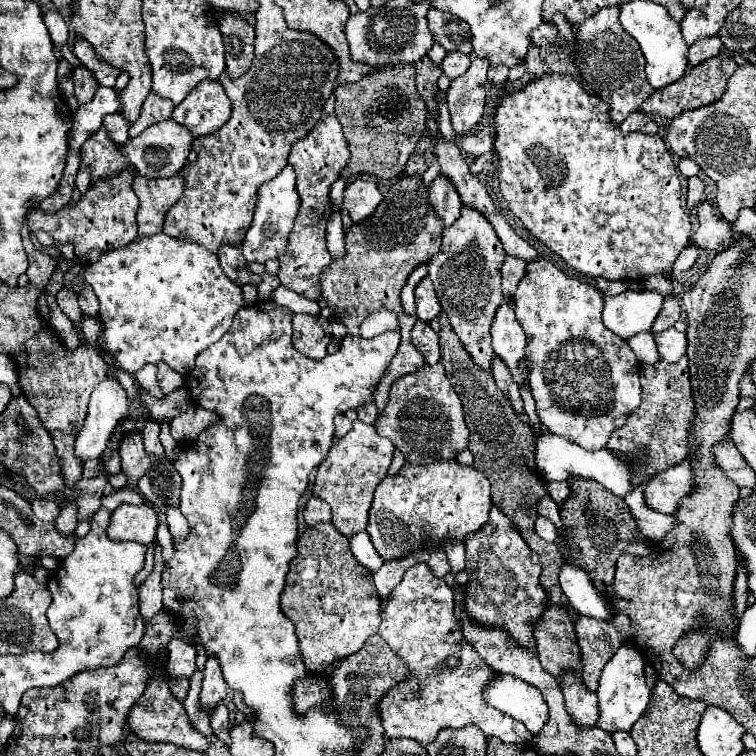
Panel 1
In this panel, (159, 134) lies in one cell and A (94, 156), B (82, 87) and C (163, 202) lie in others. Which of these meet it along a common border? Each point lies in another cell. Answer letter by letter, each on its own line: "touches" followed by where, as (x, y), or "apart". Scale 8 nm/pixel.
A: touches (127, 158)
B: apart
C: touches (156, 178)

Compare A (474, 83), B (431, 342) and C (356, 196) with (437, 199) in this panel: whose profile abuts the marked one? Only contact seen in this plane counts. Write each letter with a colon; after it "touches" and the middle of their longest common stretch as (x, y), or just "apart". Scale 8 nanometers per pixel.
A: apart
B: apart
C: apart

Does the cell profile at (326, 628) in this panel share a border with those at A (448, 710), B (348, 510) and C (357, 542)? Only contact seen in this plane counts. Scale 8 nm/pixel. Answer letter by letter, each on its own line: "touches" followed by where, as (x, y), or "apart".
A: touches (380, 622)
B: touches (339, 531)
C: touches (357, 559)

